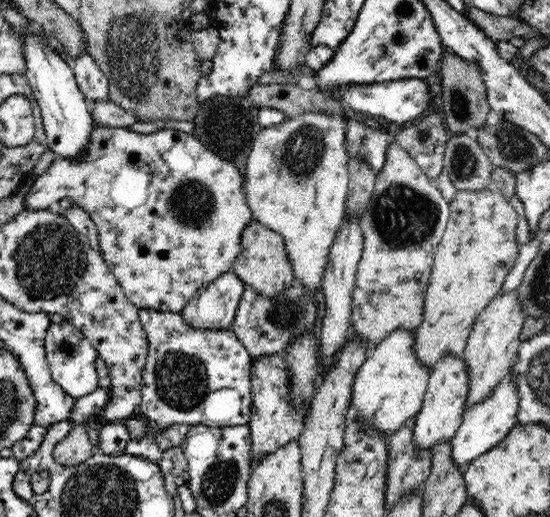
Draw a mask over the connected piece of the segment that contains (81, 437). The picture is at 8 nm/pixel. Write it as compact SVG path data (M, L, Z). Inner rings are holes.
M77 422L69 435L53 447L54 461L61 465L81 464L97 454L95 447L91 445L85 423Z

